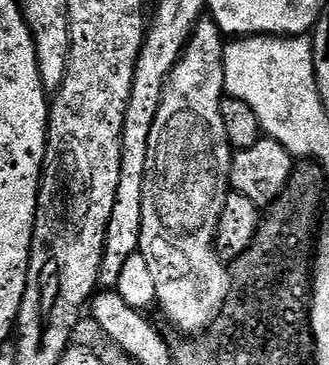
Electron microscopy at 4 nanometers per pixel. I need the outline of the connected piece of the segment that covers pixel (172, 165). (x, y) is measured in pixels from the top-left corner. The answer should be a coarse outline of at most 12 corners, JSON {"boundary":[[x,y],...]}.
{"boundary":[[201,17],[150,128],[138,253],[200,336],[232,291],[225,35]]}

